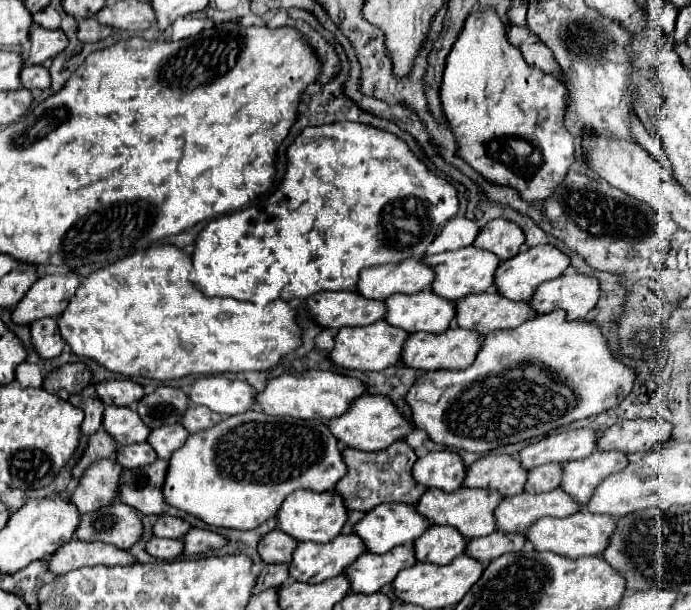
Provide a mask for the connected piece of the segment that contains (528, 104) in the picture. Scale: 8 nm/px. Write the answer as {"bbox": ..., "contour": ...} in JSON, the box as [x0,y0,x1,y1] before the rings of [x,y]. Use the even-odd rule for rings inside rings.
{"bbox":[439,10,575,204],"contour":[[[487,10],[481,14],[481,22],[477,22],[477,16],[473,14],[465,20],[465,30],[461,32],[461,38],[457,38],[457,46],[453,46],[447,58],[439,96],[443,114],[457,142],[457,156],[463,158],[487,182],[495,186],[515,188],[523,200],[535,204],[545,202],[553,196],[555,188],[567,178],[569,168],[575,162],[573,136],[563,126],[567,96],[565,92],[567,88],[561,86],[561,82],[557,82],[555,76],[545,74],[539,68],[531,68],[523,60],[521,52],[507,42],[503,22],[497,18],[495,12]],[[521,142],[527,142],[527,146],[531,146],[527,154],[517,152],[523,150],[517,148],[521,146]]]}

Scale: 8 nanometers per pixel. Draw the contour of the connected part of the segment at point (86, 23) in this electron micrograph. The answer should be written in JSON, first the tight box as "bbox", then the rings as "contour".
{"bbox":[77,18,111,42],"contour":[[[87,18],[87,20],[81,20],[79,22],[79,32],[77,32],[77,38],[81,42],[99,42],[103,38],[107,38],[111,34],[109,26],[101,26],[95,18]]]}

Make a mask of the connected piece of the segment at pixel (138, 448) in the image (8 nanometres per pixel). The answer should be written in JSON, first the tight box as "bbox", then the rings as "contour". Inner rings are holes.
{"bbox":[117,442,157,468],"contour":[[[137,442],[137,444],[117,448],[117,464],[125,468],[145,466],[155,460],[157,460],[157,454],[153,454],[153,448],[147,442]]]}

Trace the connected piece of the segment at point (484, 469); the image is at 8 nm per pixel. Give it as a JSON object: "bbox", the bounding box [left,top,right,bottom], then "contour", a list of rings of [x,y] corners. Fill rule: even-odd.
{"bbox":[463,454,527,496],"contour":[[[489,454],[467,470],[463,486],[491,488],[501,496],[517,496],[523,492],[525,478],[527,472],[521,470],[517,458],[511,458],[509,454]]]}

